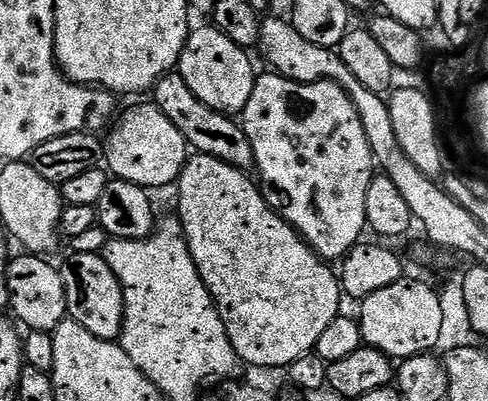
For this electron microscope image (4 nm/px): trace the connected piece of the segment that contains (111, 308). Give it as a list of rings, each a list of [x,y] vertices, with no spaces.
[[[71,253],[66,263],[61,263],[60,273],[64,280],[64,300],[69,321],[88,328],[92,336],[105,342],[118,342],[124,324],[124,292],[122,282],[116,280],[116,272],[108,268],[101,253]]]

